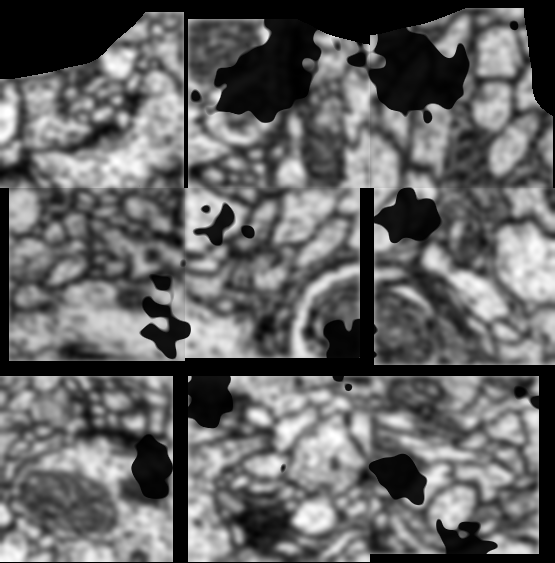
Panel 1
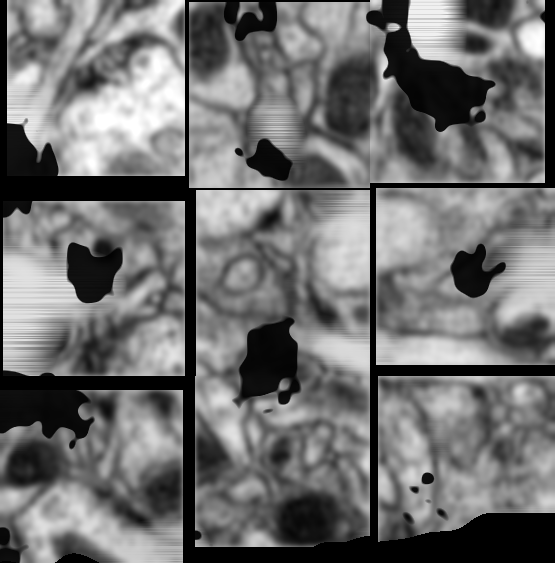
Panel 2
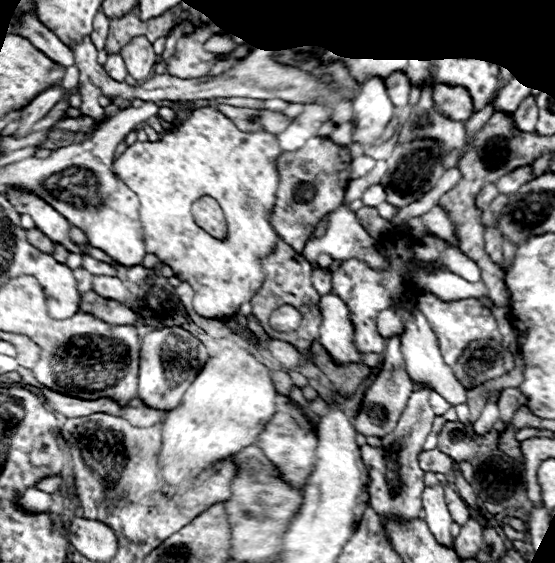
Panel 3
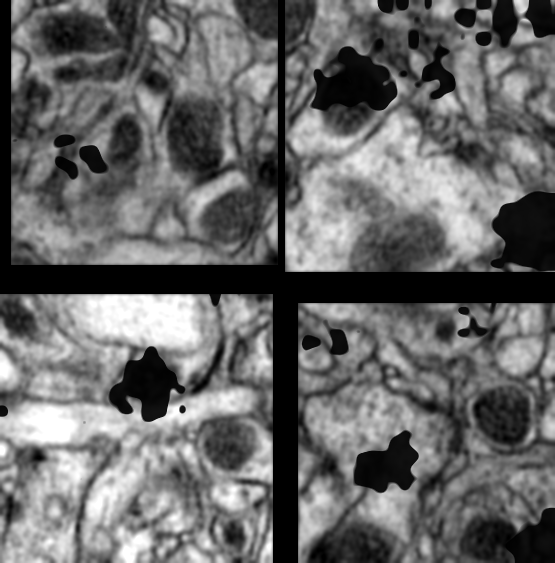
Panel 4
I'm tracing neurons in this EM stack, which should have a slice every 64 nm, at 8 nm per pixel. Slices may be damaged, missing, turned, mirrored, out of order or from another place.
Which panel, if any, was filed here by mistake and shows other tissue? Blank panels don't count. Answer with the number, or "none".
1

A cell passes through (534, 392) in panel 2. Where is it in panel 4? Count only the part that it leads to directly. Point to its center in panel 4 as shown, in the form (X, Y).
(0, 449)

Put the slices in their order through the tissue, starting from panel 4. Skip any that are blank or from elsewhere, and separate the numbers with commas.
4, 2, 3

